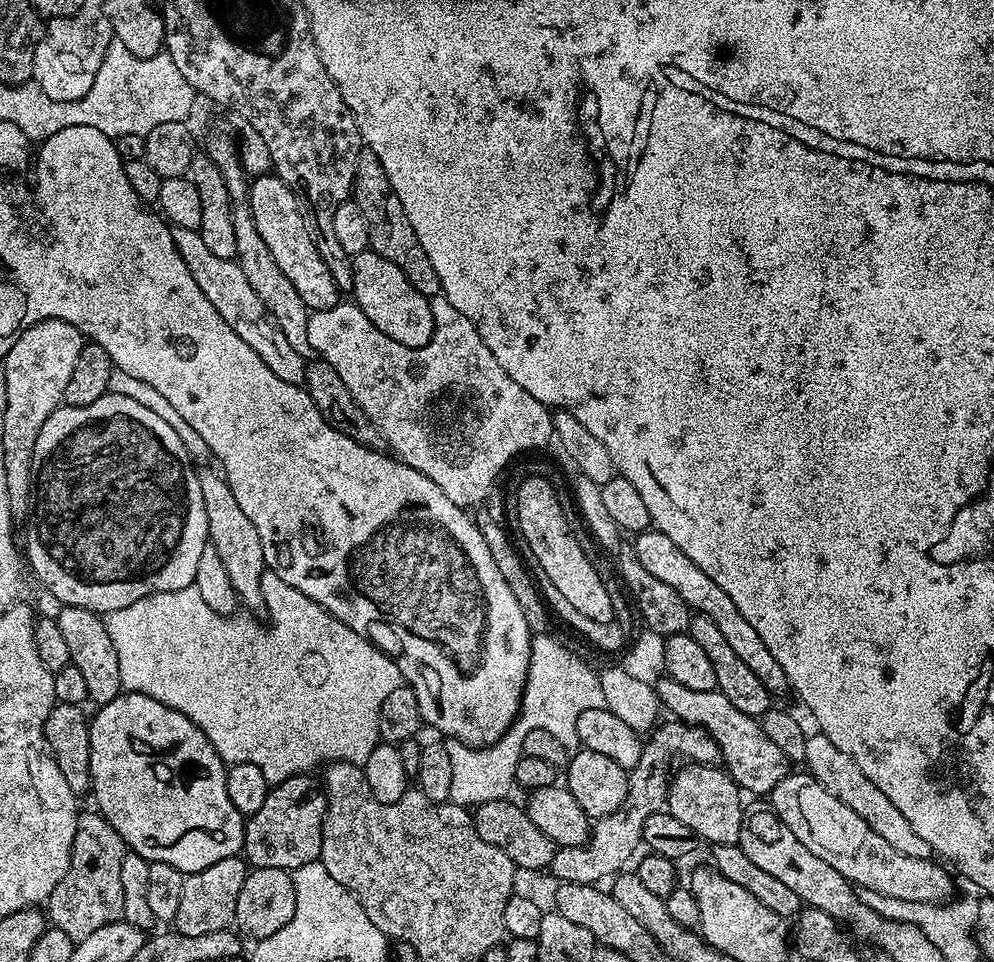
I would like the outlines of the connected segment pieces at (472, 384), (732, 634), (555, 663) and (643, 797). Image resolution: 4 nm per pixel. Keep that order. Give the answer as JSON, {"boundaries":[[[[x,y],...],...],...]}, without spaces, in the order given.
{"boundaries":[[[[443,294],[431,297],[430,303],[434,318],[434,334],[430,338],[430,342],[421,348],[407,348],[402,346],[402,342],[394,342],[394,338],[386,338],[382,334],[382,330],[378,330],[378,326],[374,326],[374,322],[370,322],[370,318],[366,318],[366,314],[362,314],[362,310],[355,302],[348,302],[348,304],[341,302],[332,308],[315,309],[308,317],[306,338],[310,338],[310,346],[314,346],[316,356],[330,362],[330,366],[334,366],[334,371],[338,374],[338,378],[342,378],[346,390],[350,390],[354,402],[358,402],[358,406],[362,406],[362,414],[366,414],[366,418],[370,418],[372,425],[379,430],[381,441],[393,448],[389,449],[394,453],[396,459],[401,460],[406,466],[426,474],[426,478],[430,478],[430,482],[434,482],[434,486],[438,486],[442,490],[442,494],[446,494],[446,498],[450,498],[450,502],[454,502],[462,509],[472,510],[480,506],[475,506],[475,504],[480,504],[487,498],[488,491],[495,486],[496,479],[500,476],[500,471],[515,456],[520,456],[523,452],[532,452],[535,448],[544,448],[547,446],[548,440],[550,444],[554,436],[552,412],[547,404],[538,402],[538,398],[526,394],[526,390],[522,390],[522,386],[518,386],[518,382],[514,382],[514,378],[510,378],[510,374],[506,374],[506,370],[502,370],[502,366],[498,366],[498,358],[494,358],[494,354],[490,354],[490,350],[486,346],[486,342],[482,342],[474,322],[470,322],[470,318],[466,318],[466,314],[462,314],[462,310],[457,310]]],[[[649,530],[639,533],[635,540],[634,551],[638,562],[642,562],[642,566],[646,566],[646,570],[650,570],[654,578],[658,578],[658,582],[666,582],[670,590],[675,590],[678,598],[685,600],[693,613],[711,618],[718,630],[722,630],[726,642],[730,642],[730,647],[738,653],[738,658],[742,658],[742,662],[746,662],[746,666],[754,670],[758,682],[762,682],[768,692],[779,694],[789,691],[790,685],[782,666],[778,666],[778,658],[770,654],[766,642],[758,638],[758,630],[754,630],[754,626],[750,626],[750,622],[746,622],[746,618],[738,614],[738,606],[734,606],[730,594],[726,594],[726,590],[722,590],[722,586],[718,586],[714,578],[706,578],[706,573],[699,566],[694,566],[694,562],[690,562],[690,558],[686,558],[686,554],[682,554],[682,550],[678,550],[678,546],[674,546],[674,542],[666,538],[666,534]]],[[[537,633],[532,637],[531,662],[520,713],[502,738],[485,748],[474,748],[451,738],[445,741],[450,766],[453,767],[451,803],[475,808],[486,802],[505,799],[514,788],[518,762],[531,730],[547,730],[564,748],[572,750],[580,744],[579,715],[585,710],[606,708],[599,673],[551,636],[549,633]]],[[[675,718],[669,721],[669,724],[661,723],[647,737],[638,766],[631,768],[628,774],[626,802],[622,802],[622,806],[618,806],[614,814],[595,821],[591,825],[587,842],[579,848],[557,847],[550,869],[550,875],[556,882],[599,885],[604,882],[600,880],[607,881],[615,877],[627,865],[624,863],[632,855],[637,855],[636,847],[641,847],[646,818],[650,818],[650,814],[661,811],[667,805],[668,786],[674,772],[672,763],[684,759],[684,762],[692,764],[715,765],[720,760],[720,748],[705,728],[684,724]]]]}

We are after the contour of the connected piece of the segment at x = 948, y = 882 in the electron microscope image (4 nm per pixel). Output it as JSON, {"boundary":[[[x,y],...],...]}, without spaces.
{"boundary":[[[844,822],[840,840],[804,840],[802,845],[830,866],[834,866],[856,888],[875,890],[878,894],[886,894],[886,898],[902,898],[902,902],[942,904],[953,899],[953,873],[943,863],[932,858],[910,858],[894,850],[894,846],[890,846],[890,842],[882,838],[882,834],[874,834],[874,830],[870,830],[868,825],[864,828],[864,834],[866,838],[858,840],[854,824]]]}

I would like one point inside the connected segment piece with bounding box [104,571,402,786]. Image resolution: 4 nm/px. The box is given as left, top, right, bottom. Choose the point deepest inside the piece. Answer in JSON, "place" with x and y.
{"place":[307,692]}

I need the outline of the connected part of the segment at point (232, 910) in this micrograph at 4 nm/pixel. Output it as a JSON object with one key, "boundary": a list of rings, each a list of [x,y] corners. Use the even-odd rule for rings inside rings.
{"boundary":[[[235,855],[222,858],[222,862],[214,862],[214,866],[206,866],[206,870],[187,873],[182,882],[182,899],[174,921],[175,931],[195,936],[232,928],[238,910],[238,893],[242,891],[242,882],[246,882],[249,871],[249,865]]]}

